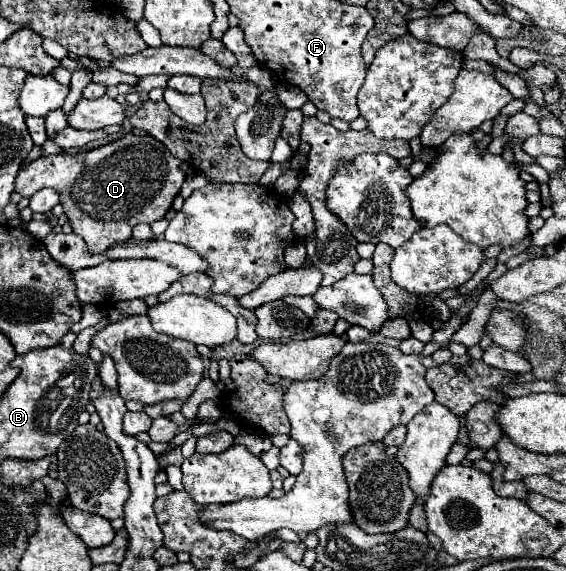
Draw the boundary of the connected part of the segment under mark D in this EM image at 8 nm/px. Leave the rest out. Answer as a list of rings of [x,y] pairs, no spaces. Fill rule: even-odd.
[[[128,133],[122,139],[102,145],[92,151],[84,151],[78,155],[46,155],[32,163],[26,163],[18,177],[16,177],[16,191],[22,197],[32,197],[36,191],[44,187],[52,187],[60,193],[60,203],[64,207],[64,213],[68,215],[68,221],[74,227],[74,233],[80,235],[90,253],[104,253],[116,243],[124,243],[132,237],[132,229],[138,223],[154,223],[162,219],[168,209],[172,207],[174,197],[180,193],[180,187],[184,183],[184,173],[178,169],[180,161],[168,153],[166,147],[162,147],[160,141],[156,141],[150,135],[134,135]]]

